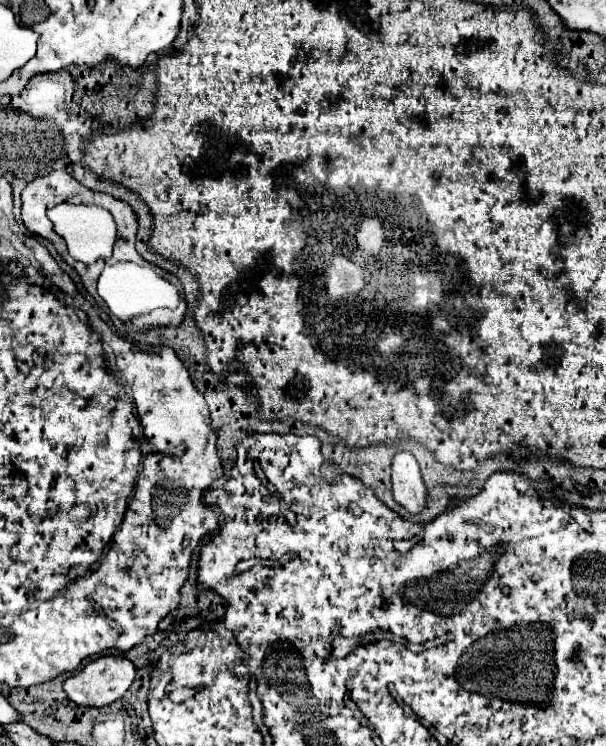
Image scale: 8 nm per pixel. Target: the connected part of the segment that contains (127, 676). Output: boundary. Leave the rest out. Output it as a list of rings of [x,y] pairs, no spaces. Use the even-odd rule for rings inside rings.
[[[106,655],[106,657],[100,657],[100,659],[90,661],[82,671],[70,675],[64,681],[64,691],[66,691],[68,699],[72,699],[76,705],[102,709],[102,707],[118,701],[128,691],[128,687],[132,685],[134,677],[136,677],[136,669],[134,669],[132,661],[128,661],[126,657]]]

